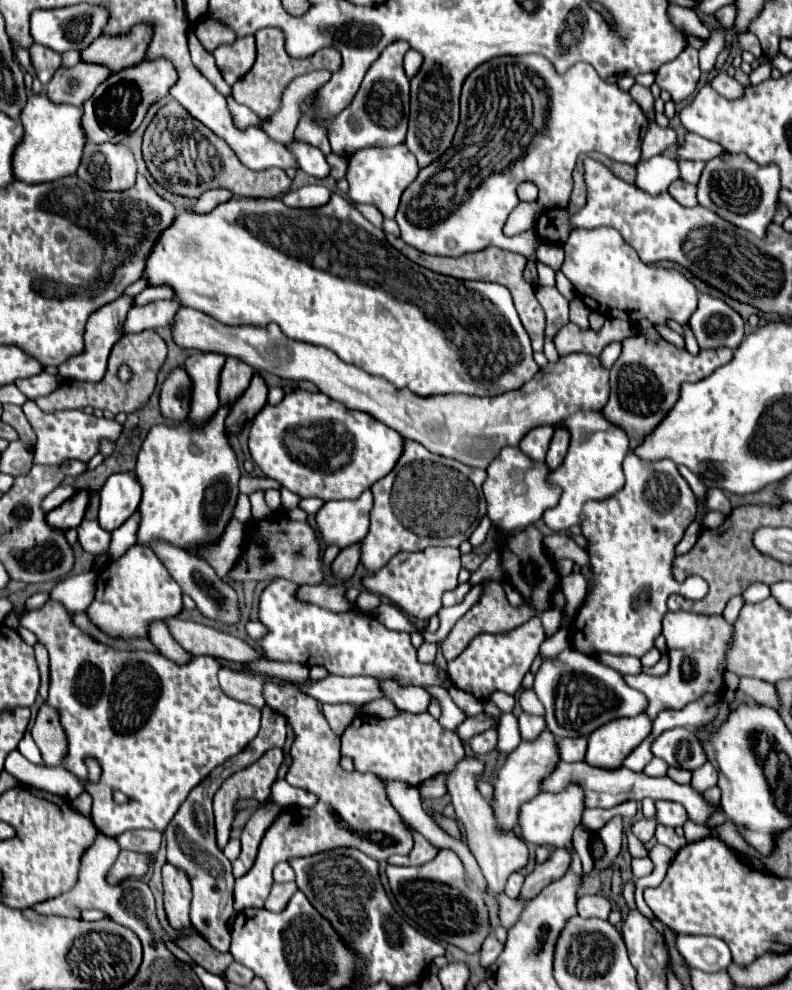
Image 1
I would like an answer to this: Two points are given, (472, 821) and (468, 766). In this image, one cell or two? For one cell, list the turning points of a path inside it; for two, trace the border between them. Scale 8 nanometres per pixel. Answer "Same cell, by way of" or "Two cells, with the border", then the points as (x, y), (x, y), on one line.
Same cell, by way of (466, 793)

